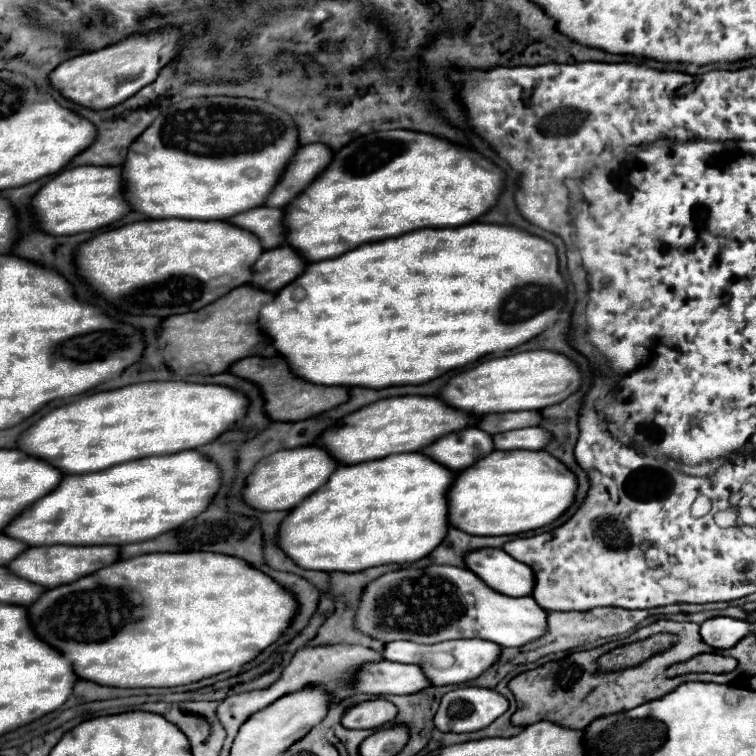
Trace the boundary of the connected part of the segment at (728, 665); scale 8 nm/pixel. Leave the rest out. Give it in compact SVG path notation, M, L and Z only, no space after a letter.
M700 654L694 656L688 662L682 664L674 664L670 666L670 676L682 676L688 672L714 672L714 674L722 674L722 672L732 672L736 668L736 660L734 658L726 658L720 654Z

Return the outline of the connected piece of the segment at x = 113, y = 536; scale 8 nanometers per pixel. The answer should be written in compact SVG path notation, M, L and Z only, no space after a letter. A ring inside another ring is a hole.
M196 450L176 452L172 456L148 456L144 460L132 460L128 464L106 468L104 472L64 476L64 480L60 480L60 484L48 496L44 496L44 500L36 500L36 504L32 504L32 508L24 512L24 516L16 516L16 520L12 520L12 524L8 524L8 528L4 528L2 534L20 540L26 546L124 546L156 538L196 518L200 512L206 510L210 498L216 494L218 488L218 466L212 460L198 454Z

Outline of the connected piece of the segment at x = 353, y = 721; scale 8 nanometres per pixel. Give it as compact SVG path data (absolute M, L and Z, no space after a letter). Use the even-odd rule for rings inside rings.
M384 698L366 700L356 706L352 706L342 716L344 728L380 728L386 722L392 722L396 718L396 706Z

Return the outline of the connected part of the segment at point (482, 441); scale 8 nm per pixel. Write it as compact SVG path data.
M468 428L468 432L456 432L456 436L444 436L444 440L436 440L436 444L430 444L422 454L452 472L458 472L488 456L492 450L494 444L490 434L480 428Z

